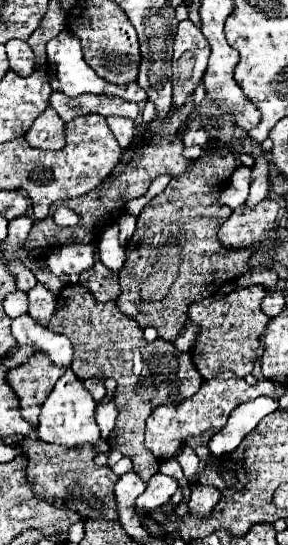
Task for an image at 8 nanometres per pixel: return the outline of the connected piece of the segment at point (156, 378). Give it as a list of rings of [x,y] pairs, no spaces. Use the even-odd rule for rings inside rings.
[[[66,283],[58,293],[56,313],[52,315],[48,329],[54,333],[66,335],[74,345],[74,361],[70,369],[80,377],[112,377],[118,383],[116,391],[116,407],[118,421],[114,431],[108,437],[112,449],[122,451],[134,463],[134,473],[138,473],[144,481],[148,481],[158,471],[158,459],[144,447],[144,427],[146,417],[164,403],[180,403],[190,399],[202,385],[202,377],[198,375],[192,357],[188,353],[180,353],[174,343],[156,339],[152,345],[144,339],[142,327],[120,313],[116,301],[100,303],[92,297],[92,293],[80,283]]]

